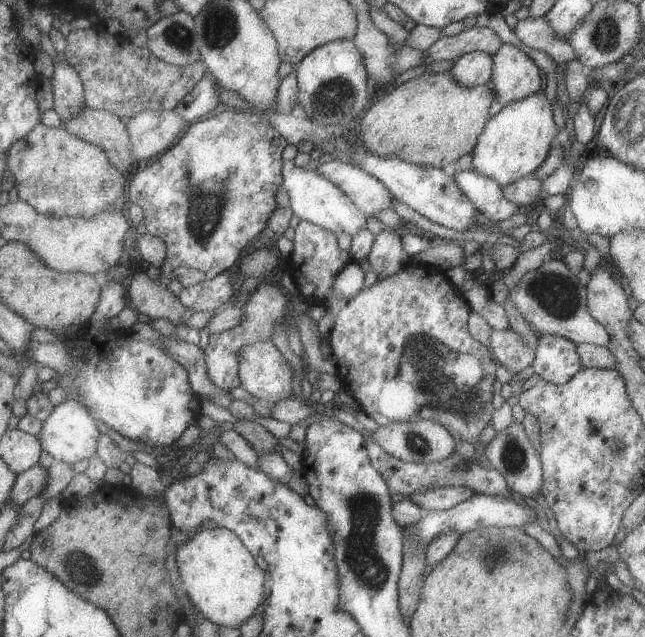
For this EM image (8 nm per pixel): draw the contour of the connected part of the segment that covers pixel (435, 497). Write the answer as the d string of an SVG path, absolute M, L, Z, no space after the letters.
M440 487L416 493L410 499L425 510L440 511L469 500L475 493L467 487Z

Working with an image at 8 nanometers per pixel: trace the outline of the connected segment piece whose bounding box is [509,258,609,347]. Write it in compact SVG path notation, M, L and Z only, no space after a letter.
M547 258L540 268L530 270L520 280L519 286L510 290L509 298L522 317L542 335L560 336L577 346L583 343L609 346L607 329L589 314L587 288L580 284L577 276L570 272L570 268L562 260Z

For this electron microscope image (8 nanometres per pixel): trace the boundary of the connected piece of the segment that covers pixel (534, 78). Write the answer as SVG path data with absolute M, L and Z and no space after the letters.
M503 44L493 56L490 87L504 106L542 90L542 74L526 52L512 44Z

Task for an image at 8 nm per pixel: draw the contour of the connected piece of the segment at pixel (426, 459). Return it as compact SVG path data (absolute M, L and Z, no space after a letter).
M427 419L382 425L373 433L372 438L395 458L402 459L403 462L416 462L417 464L430 464L447 459L451 453L455 452L456 444L456 440L444 425Z

